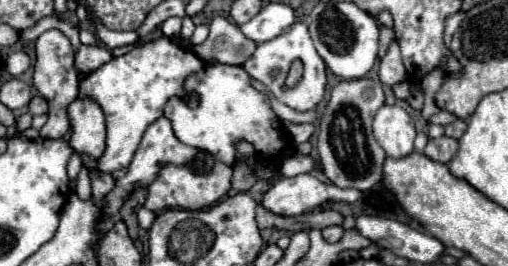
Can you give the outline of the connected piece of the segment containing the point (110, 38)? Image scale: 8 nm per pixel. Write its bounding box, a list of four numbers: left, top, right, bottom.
[92,18,138,50]

